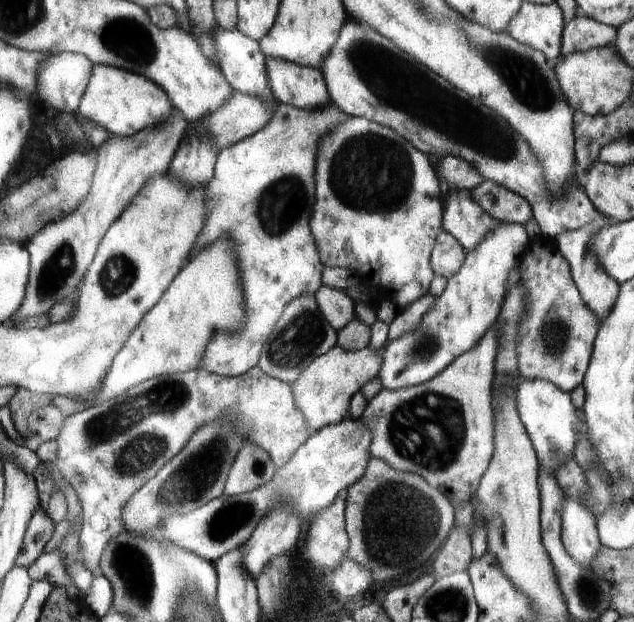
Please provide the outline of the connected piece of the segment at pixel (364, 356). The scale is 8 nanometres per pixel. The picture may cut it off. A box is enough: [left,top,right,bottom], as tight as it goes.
[292,345,384,431]

